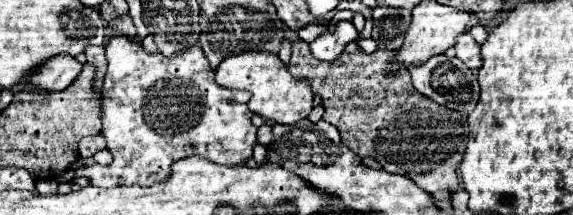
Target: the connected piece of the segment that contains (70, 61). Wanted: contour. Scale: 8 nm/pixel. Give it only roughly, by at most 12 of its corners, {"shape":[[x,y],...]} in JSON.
{"shape":[[69,54],[45,62],[27,82],[65,90],[83,70]]}

